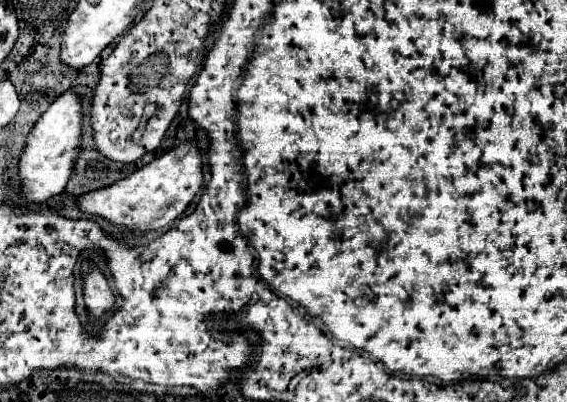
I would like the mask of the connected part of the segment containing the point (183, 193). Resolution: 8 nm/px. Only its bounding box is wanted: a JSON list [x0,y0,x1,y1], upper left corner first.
[77,140,203,230]

